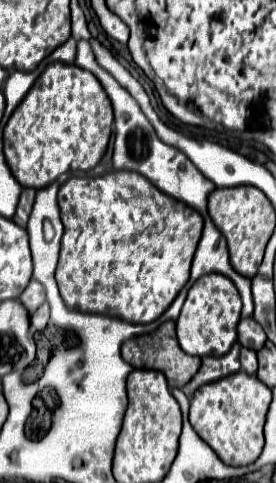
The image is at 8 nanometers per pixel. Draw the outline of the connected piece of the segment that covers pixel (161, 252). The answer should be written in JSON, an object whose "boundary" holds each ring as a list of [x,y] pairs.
{"boundary":[[[111,170],[111,172],[95,177],[73,176],[59,188],[59,208],[61,208],[61,220],[65,226],[65,234],[61,240],[61,256],[59,256],[55,280],[59,284],[61,298],[67,304],[67,308],[79,310],[79,312],[91,312],[91,314],[107,314],[113,318],[129,320],[133,324],[149,324],[149,322],[157,320],[171,306],[171,302],[175,300],[179,290],[187,284],[191,260],[193,260],[193,254],[195,254],[195,248],[197,248],[197,242],[199,242],[201,230],[203,230],[203,218],[191,206],[163,194],[145,176],[131,172],[131,170]]]}

